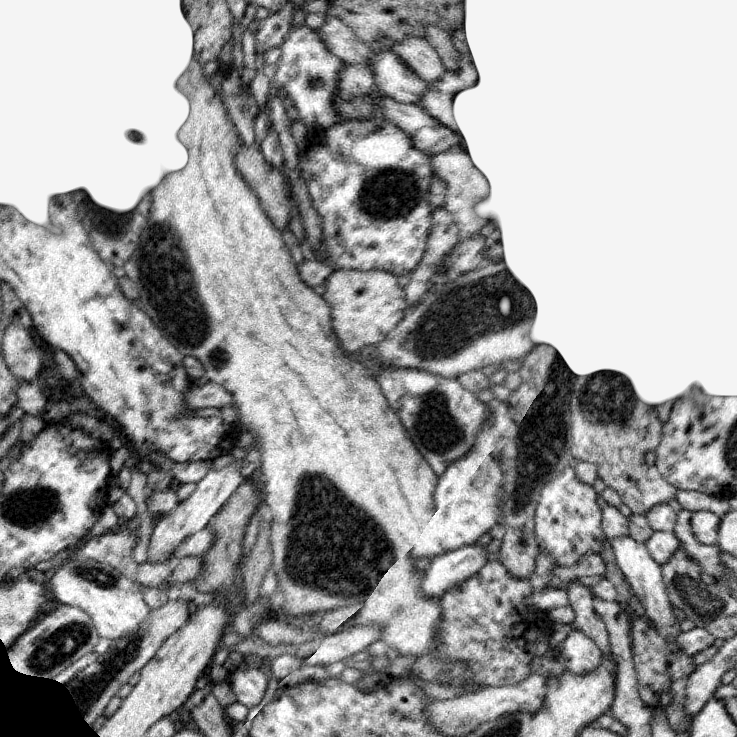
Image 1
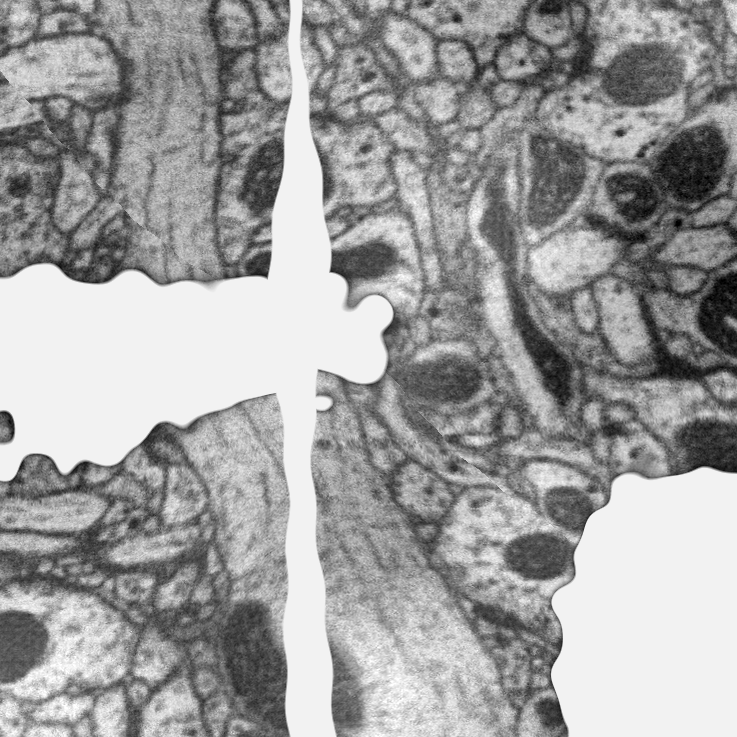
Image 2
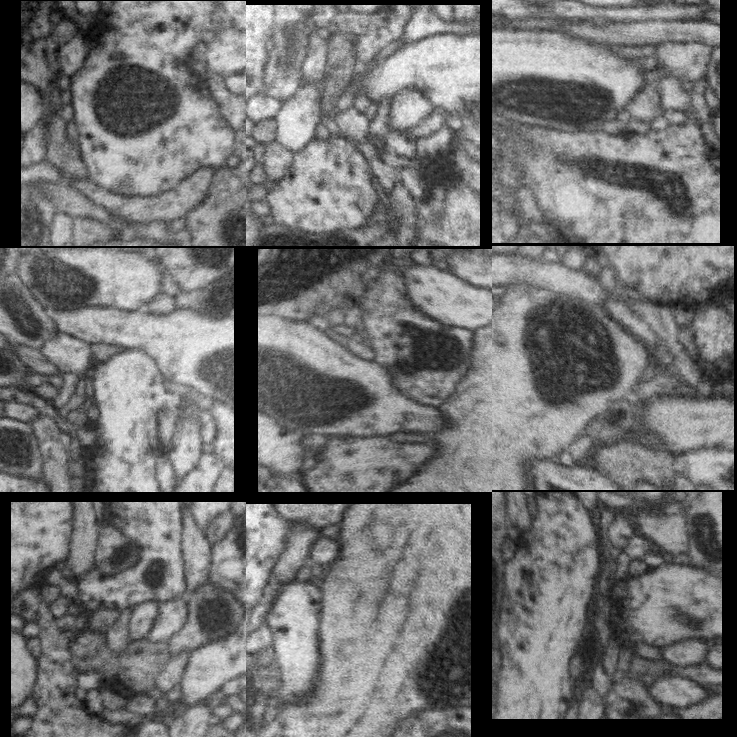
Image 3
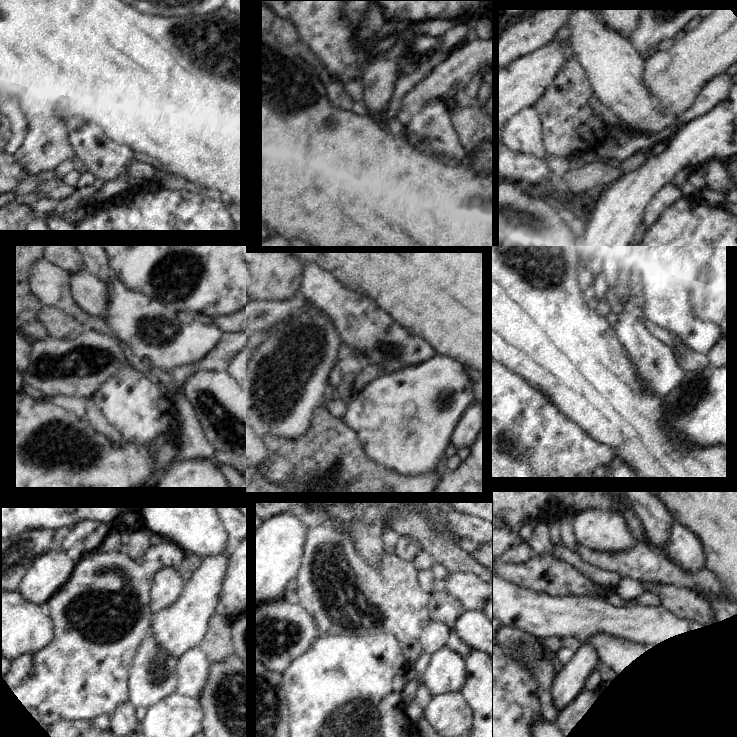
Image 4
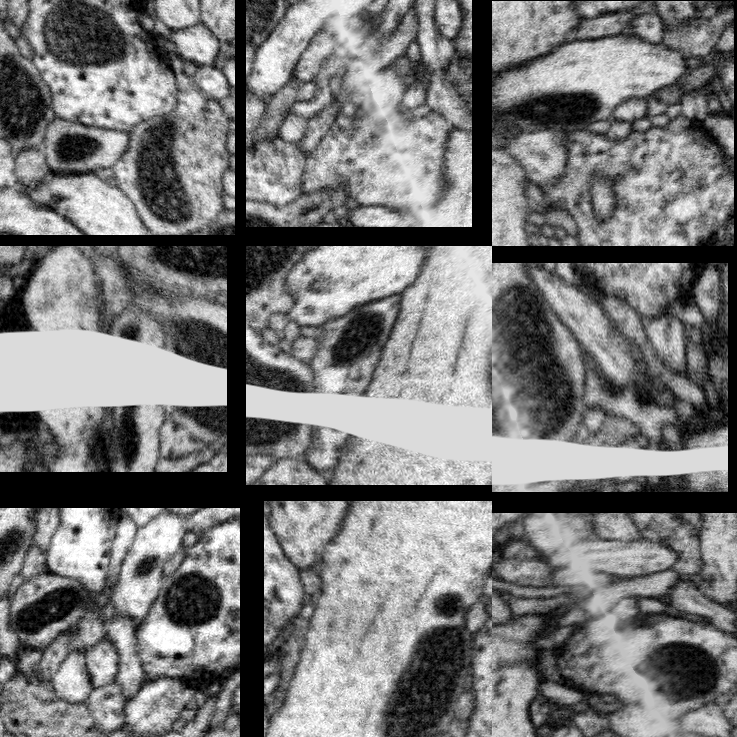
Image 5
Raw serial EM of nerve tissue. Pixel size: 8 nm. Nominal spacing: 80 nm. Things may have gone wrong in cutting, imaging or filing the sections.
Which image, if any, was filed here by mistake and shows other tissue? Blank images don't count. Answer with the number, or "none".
none

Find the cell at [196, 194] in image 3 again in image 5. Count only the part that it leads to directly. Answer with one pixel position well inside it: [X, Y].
[73, 150]

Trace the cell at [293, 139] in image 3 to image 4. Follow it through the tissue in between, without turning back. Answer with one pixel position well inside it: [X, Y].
[540, 614]

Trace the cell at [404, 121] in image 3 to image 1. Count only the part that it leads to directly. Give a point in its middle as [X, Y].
[580, 652]

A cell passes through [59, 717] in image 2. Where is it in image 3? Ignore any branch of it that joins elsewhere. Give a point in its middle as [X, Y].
[678, 692]

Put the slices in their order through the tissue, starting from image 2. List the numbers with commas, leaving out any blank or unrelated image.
2, 4, 5, 1, 3

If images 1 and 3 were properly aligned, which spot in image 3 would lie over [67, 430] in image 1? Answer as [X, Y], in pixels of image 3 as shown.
[608, 630]

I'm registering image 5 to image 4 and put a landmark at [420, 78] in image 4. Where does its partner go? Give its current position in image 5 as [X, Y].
[533, 593]

